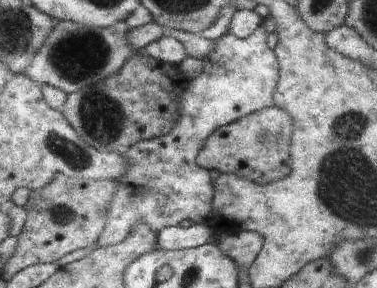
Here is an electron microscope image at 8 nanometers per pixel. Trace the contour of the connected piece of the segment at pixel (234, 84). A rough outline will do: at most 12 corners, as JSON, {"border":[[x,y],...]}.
{"border":[[262,25],[220,36],[166,135],[128,149],[101,247],[138,222],[208,223],[197,155],[215,129],[272,106]]}

